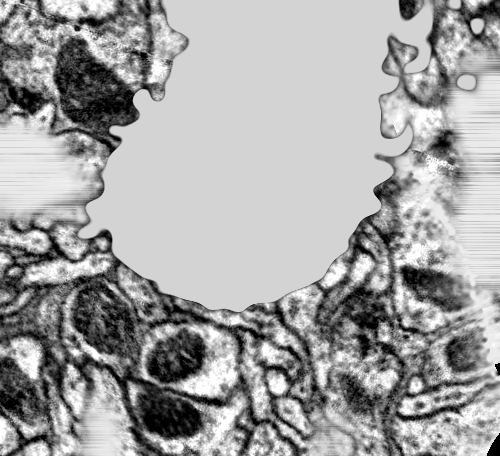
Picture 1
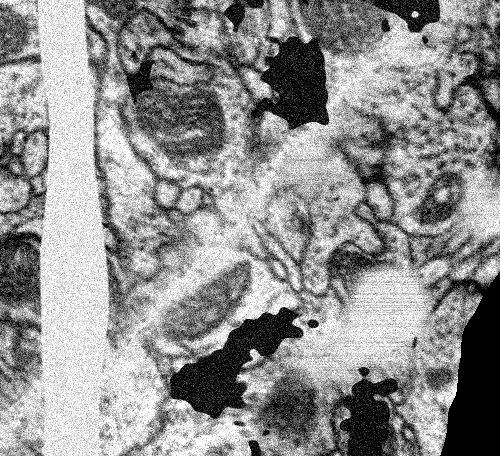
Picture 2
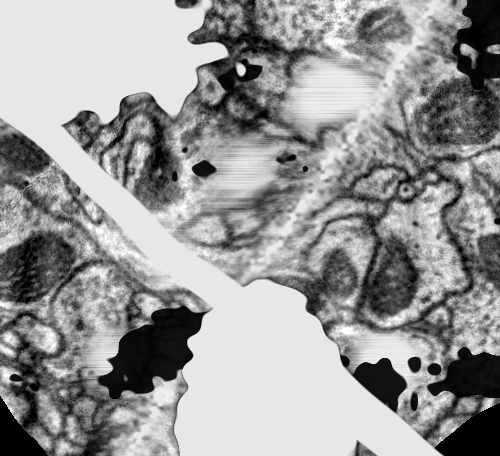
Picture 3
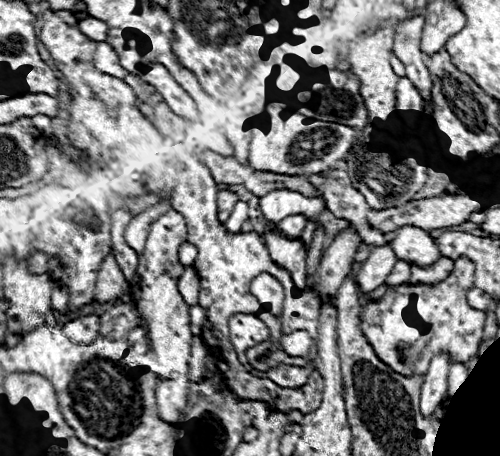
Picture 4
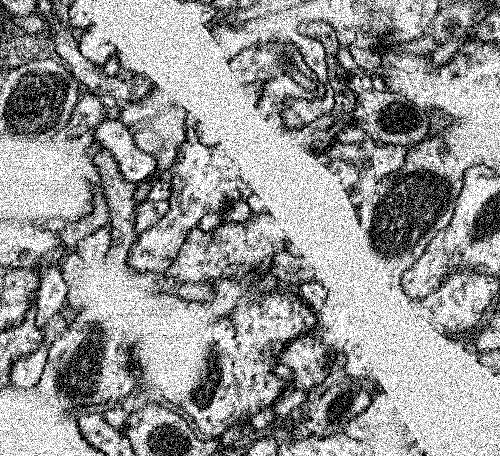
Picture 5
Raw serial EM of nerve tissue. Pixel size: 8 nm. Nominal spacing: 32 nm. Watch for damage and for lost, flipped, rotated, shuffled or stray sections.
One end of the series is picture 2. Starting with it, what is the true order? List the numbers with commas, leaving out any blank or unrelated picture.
2, 3, 5, 1, 4

